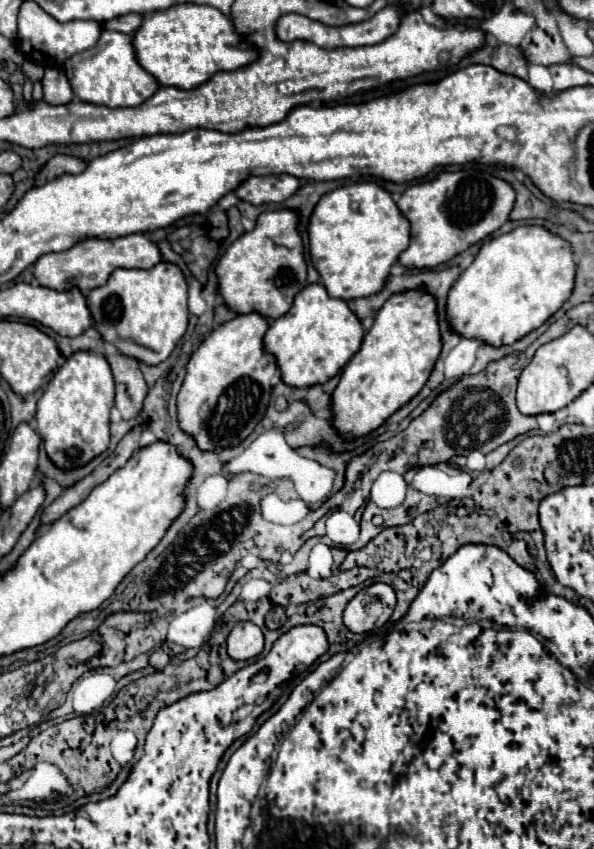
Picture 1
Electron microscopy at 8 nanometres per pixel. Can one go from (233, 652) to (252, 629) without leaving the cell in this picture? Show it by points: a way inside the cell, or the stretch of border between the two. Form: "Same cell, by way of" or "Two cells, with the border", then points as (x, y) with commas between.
Same cell, by way of (244, 643)

